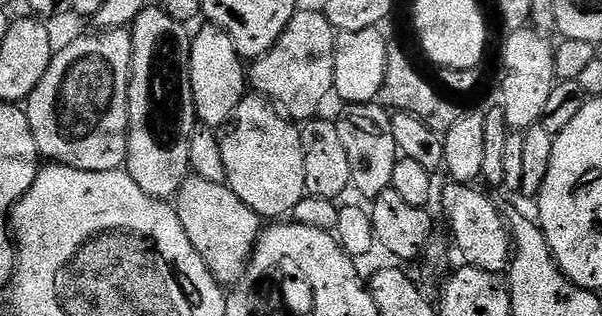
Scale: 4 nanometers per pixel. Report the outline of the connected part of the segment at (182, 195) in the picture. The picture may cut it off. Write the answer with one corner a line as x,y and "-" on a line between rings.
188,176
181,184
173,205
181,220
181,228
185,228
185,236
189,236
189,244
197,248
209,272
220,286
234,287
235,283
242,280
247,261
255,251
261,233
259,214
253,212
253,208
249,208
249,204
245,204
245,200
241,200
241,196
237,196
230,186
194,176

